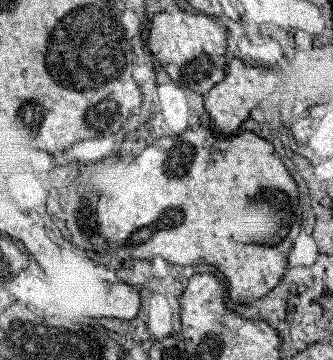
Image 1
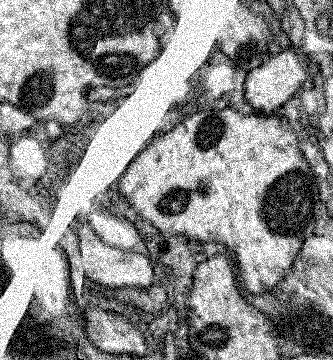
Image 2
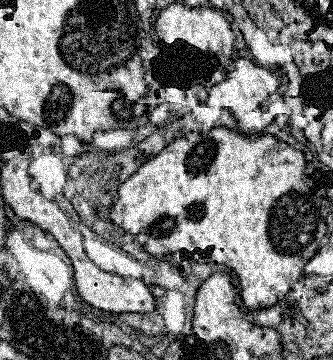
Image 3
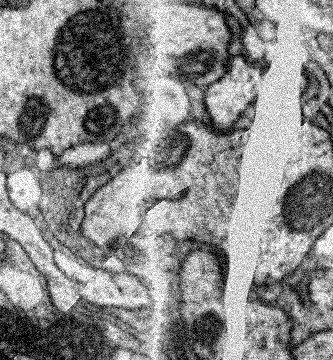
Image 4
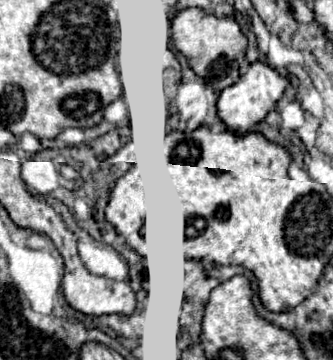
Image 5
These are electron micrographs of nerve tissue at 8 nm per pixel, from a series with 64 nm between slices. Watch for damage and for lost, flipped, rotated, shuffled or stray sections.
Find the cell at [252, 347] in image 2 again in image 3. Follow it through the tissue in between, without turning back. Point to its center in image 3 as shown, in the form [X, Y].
[246, 359]

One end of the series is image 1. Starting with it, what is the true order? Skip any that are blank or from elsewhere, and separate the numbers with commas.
1, 4, 3, 5, 2

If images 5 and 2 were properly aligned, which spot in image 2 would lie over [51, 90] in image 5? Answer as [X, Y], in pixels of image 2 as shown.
[83, 76]

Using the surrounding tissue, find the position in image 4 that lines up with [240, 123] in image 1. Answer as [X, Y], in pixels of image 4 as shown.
[238, 118]

